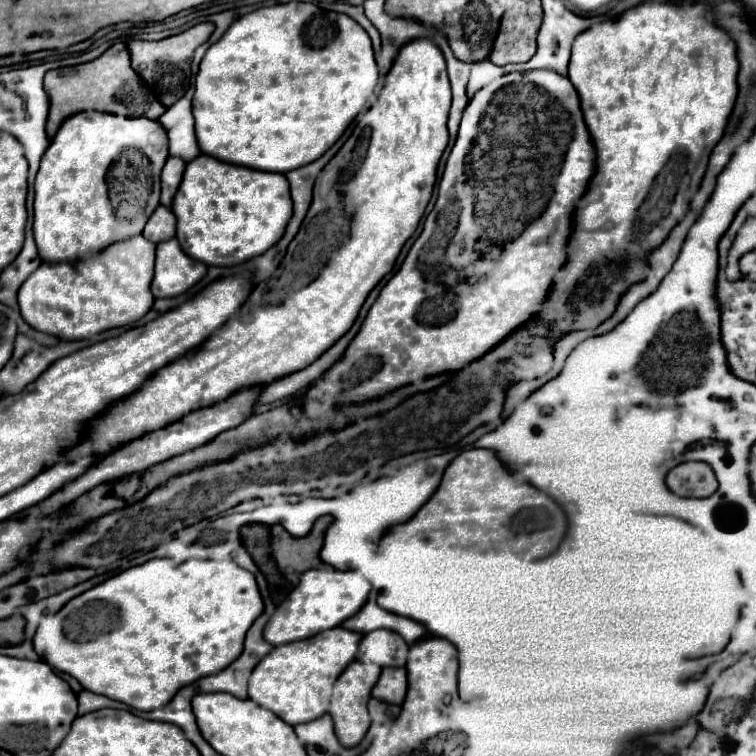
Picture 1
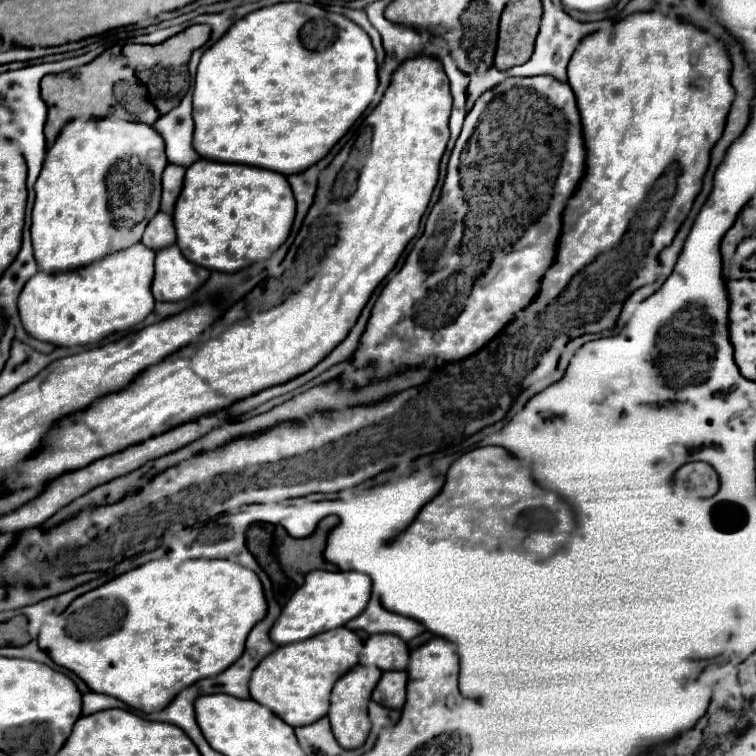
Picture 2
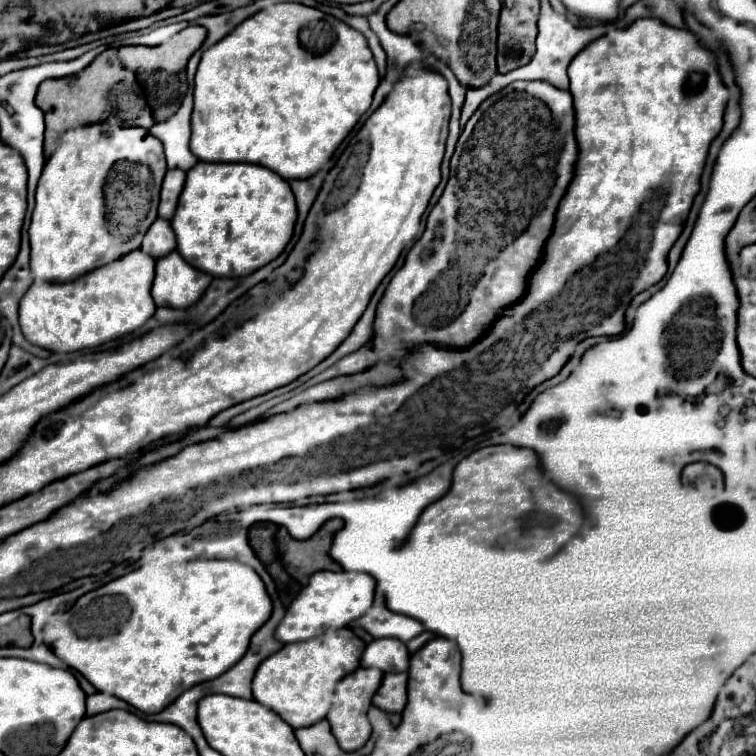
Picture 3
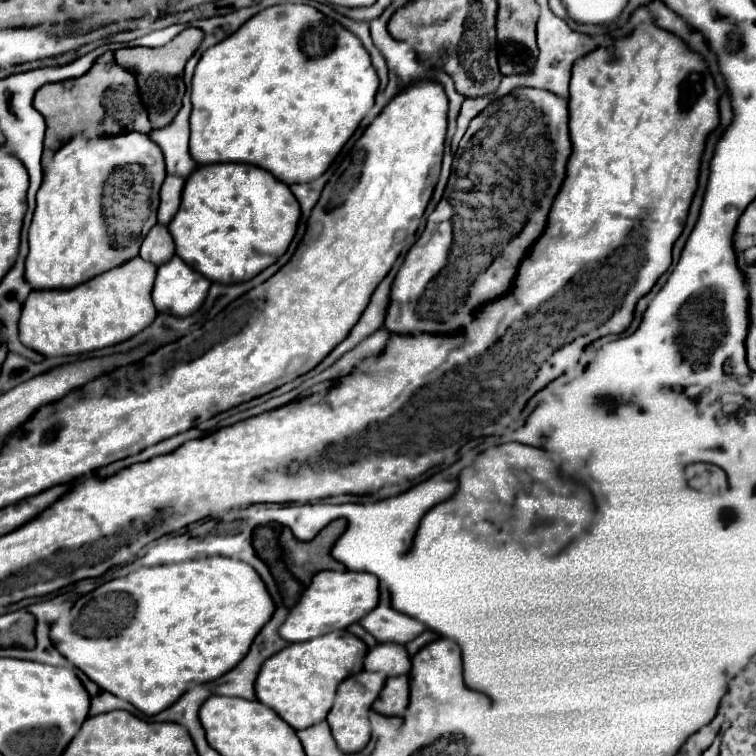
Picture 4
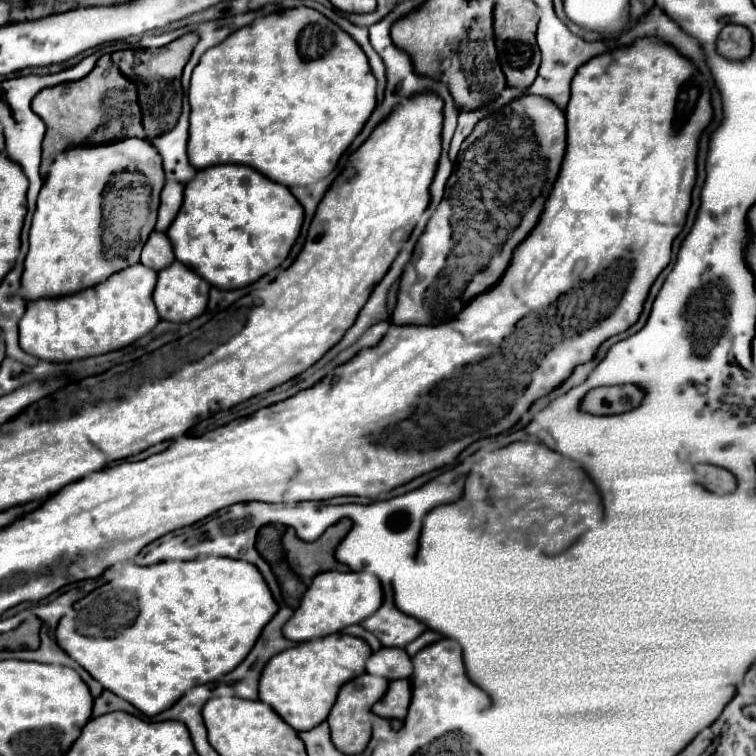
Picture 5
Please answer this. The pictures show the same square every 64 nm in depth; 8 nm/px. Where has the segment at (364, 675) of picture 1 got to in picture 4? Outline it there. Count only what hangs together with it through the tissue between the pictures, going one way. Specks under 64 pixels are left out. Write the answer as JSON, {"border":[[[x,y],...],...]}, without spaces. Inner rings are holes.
{"border":[[[362,670],[358,674],[348,676],[336,692],[336,702],[332,706],[332,710],[328,712],[326,722],[330,724],[332,736],[336,740],[336,744],[340,746],[340,750],[344,752],[360,752],[368,740],[370,740],[370,722],[368,722],[368,710],[372,708],[372,702],[376,700],[376,696],[380,694],[382,686],[384,686],[384,674],[376,674],[376,672],[368,672]]]}

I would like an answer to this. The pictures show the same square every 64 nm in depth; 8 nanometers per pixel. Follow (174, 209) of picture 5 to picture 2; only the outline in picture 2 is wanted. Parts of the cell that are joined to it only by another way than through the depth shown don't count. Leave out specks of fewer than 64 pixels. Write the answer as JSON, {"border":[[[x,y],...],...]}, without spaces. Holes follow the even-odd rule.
{"border":[[[172,164],[166,166],[166,170],[162,174],[162,204],[160,204],[162,212],[172,214],[176,198],[184,184],[184,174],[186,174],[184,166],[172,166]]]}

